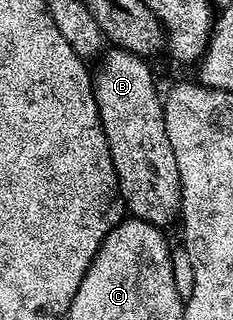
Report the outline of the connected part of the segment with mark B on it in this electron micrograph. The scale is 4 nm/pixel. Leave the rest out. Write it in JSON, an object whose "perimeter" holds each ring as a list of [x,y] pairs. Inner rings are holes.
{"perimeter":[[[109,48],[99,58],[100,66],[94,69],[94,92],[98,103],[98,115],[110,147],[110,159],[118,179],[120,197],[124,208],[131,216],[142,219],[151,225],[168,227],[180,216],[180,176],[174,151],[170,148],[170,138],[166,136],[164,122],[164,102],[161,90],[156,90],[156,81],[152,78],[152,69],[147,60],[124,49]]]}

